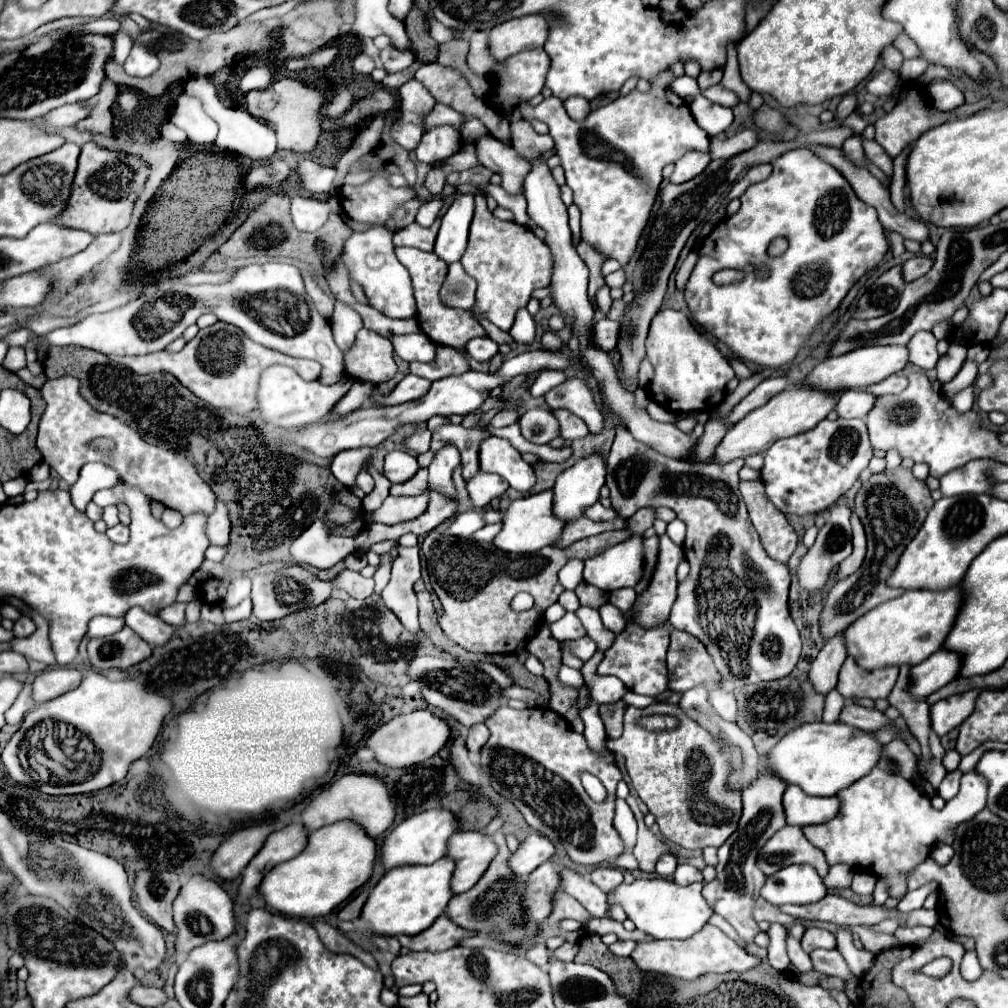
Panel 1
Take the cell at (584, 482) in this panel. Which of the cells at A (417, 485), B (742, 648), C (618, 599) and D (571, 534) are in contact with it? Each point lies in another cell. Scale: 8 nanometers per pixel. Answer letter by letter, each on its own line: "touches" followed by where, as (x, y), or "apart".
A: apart
B: touches (605, 471)
C: apart
D: touches (575, 519)

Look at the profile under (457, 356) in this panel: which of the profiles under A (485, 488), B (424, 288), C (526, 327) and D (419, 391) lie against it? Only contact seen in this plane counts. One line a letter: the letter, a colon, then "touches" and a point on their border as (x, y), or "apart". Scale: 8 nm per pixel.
A: apart
B: touches (450, 346)
C: apart
D: touches (421, 376)

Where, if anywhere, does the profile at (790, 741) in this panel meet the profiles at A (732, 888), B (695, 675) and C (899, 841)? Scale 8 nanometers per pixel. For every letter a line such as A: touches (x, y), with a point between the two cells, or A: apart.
A: touches (775, 776)
B: apart
C: touches (855, 781)

